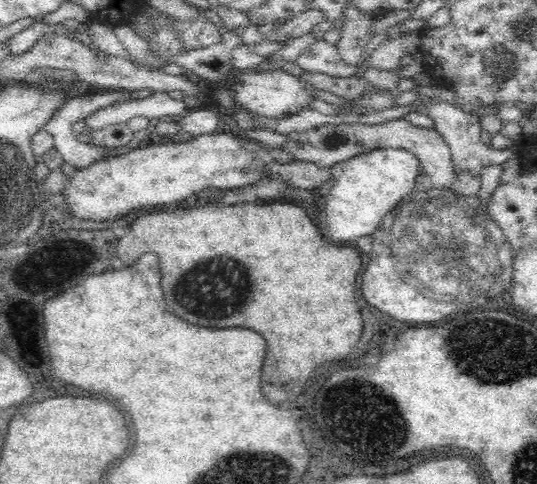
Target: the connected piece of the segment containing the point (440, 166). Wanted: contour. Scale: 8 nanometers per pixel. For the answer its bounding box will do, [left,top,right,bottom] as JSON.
[283,118,456,189]

